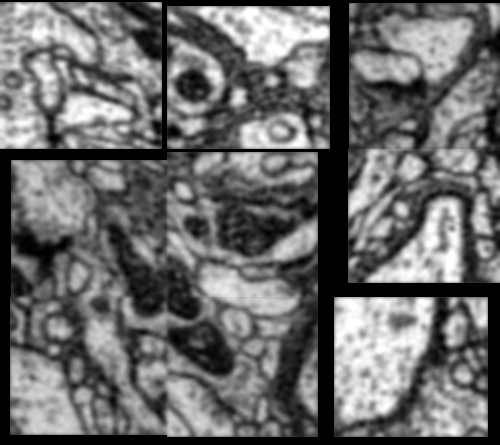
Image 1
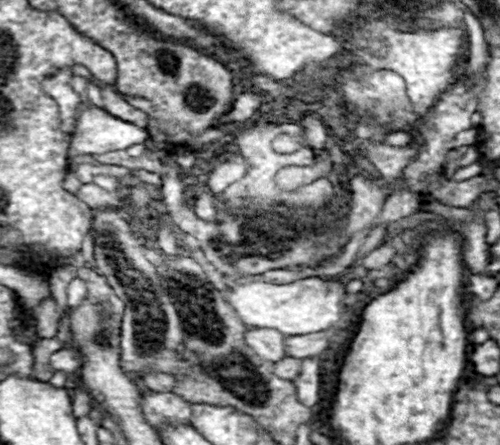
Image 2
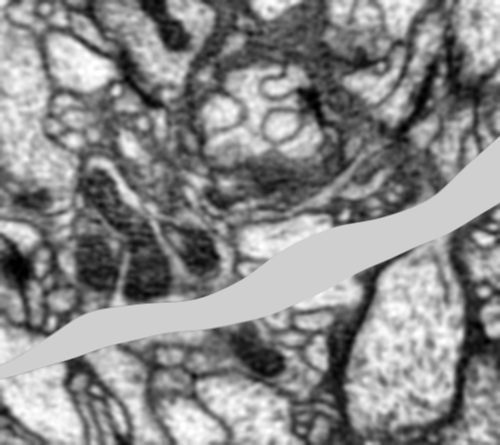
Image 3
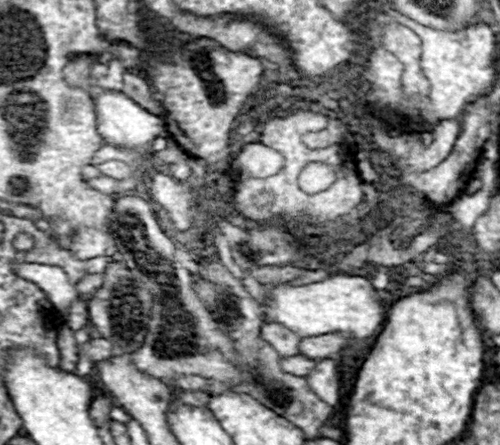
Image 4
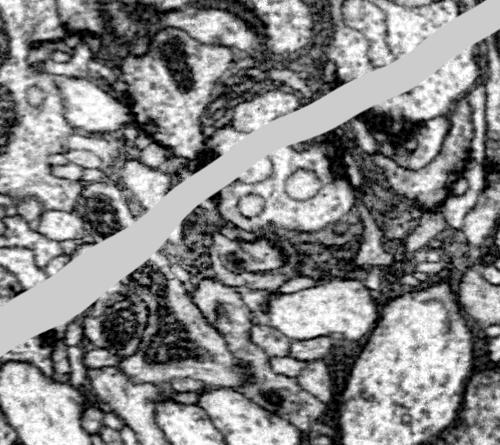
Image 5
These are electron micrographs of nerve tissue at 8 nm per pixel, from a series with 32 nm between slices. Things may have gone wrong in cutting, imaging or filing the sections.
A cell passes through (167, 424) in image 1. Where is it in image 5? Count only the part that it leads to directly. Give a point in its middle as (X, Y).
(190, 430)

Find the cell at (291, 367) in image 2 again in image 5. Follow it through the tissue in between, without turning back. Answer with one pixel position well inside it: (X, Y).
(286, 366)

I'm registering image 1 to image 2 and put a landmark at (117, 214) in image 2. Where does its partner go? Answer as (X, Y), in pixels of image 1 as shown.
(122, 198)

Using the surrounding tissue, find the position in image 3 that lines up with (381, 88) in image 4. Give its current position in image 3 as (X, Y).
(335, 26)

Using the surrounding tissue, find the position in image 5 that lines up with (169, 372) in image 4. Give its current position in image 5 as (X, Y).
(159, 375)

